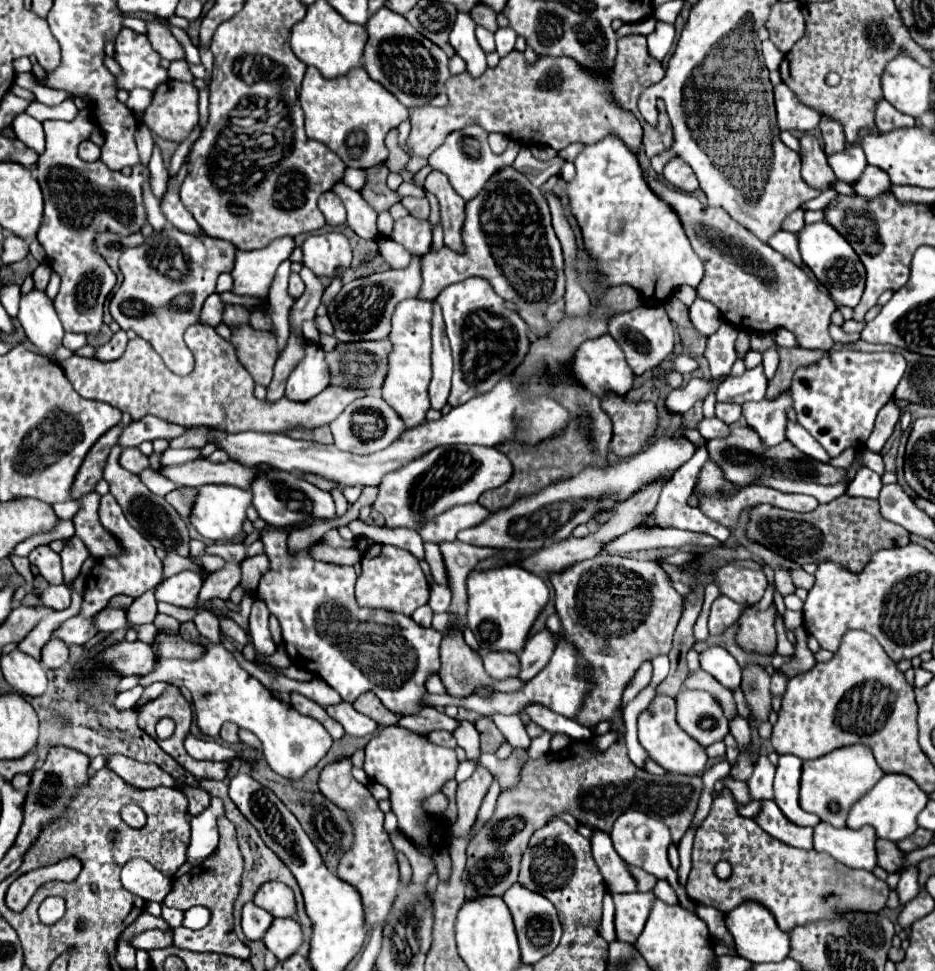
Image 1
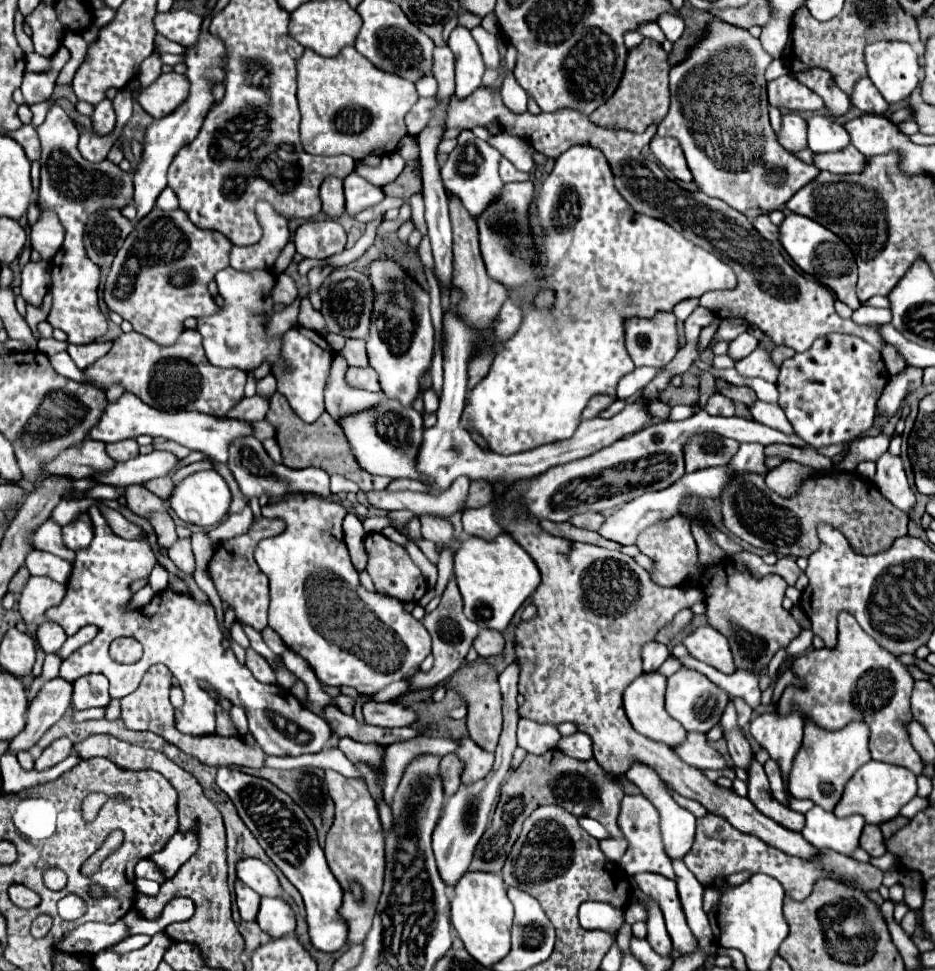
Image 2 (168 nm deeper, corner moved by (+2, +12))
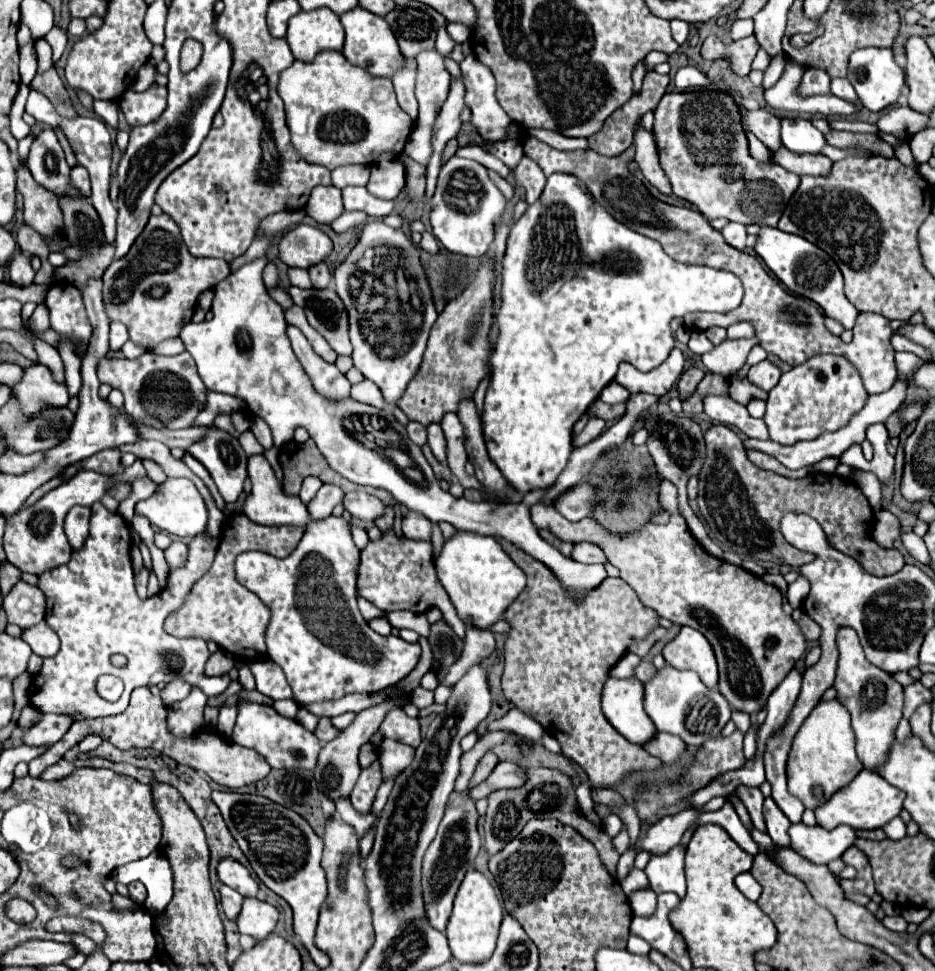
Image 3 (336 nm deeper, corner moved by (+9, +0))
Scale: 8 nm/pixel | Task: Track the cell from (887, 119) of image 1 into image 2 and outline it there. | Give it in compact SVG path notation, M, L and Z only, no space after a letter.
M861 78L855 84L851 102L855 108L859 108L861 112L867 112L867 114L885 114L889 110L887 100L883 100L883 96L879 96L879 90L871 84L869 78Z

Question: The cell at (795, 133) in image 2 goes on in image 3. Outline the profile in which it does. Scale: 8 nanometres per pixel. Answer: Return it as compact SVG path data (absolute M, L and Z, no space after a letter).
M758 108L758 110L744 110L742 116L744 116L744 130L752 132L764 146L772 150L782 144L780 120L774 114L770 114L764 108Z

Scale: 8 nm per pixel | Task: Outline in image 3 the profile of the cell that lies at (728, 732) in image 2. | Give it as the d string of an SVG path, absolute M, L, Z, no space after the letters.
M740 786L738 788L738 794L740 794L740 800L744 802L754 826L760 830L760 832L766 832L764 828L764 814L762 814L762 806L764 806L764 796L758 788L748 788L748 786Z

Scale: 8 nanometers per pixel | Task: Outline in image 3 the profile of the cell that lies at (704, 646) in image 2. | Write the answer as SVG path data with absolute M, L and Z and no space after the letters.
M682 626L676 638L664 646L662 656L666 664L674 668L694 670L708 688L718 686L718 665L714 650L702 632Z

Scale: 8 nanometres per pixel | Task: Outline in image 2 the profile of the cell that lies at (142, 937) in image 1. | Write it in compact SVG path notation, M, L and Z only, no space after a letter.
M123 918L117 920L117 924L85 922L67 934L67 938L59 944L59 950L71 954L79 954L79 952L97 954L125 938L129 938L129 932L127 932L127 924L123 924Z

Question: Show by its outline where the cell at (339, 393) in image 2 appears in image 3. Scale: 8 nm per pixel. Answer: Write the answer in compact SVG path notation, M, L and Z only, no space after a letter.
M288 326L288 338L292 342L292 348L294 348L294 354L296 358L300 360L300 364L304 366L306 374L310 376L310 380L314 382L314 388L328 396L328 398L348 398L348 380L344 374L340 374L340 370L334 366L334 364L328 364L324 362L314 350L312 346L308 344L306 336L294 328L294 326Z

